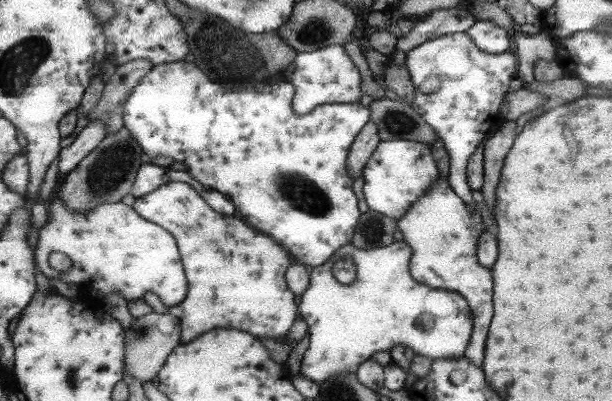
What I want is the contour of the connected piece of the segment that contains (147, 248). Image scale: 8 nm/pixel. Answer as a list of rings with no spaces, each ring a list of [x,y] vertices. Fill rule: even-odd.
[[[57,193],[47,212],[49,218],[39,229],[35,250],[37,269],[47,278],[61,279],[69,285],[75,283],[78,287],[86,284],[104,295],[120,292],[126,302],[153,298],[174,306],[186,299],[188,279],[184,277],[184,262],[176,238],[166,228],[146,221],[133,206],[120,201],[76,213],[62,203]],[[52,251],[64,253],[72,261],[72,267],[69,270],[52,268],[49,264]]]

